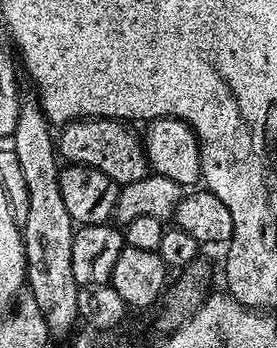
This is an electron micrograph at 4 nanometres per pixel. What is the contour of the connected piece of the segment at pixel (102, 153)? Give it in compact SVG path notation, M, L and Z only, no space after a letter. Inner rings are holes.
M91 117L74 120L63 125L56 148L59 157L67 163L87 165L98 168L118 185L131 184L147 176L146 149L141 139L123 121L111 117Z

